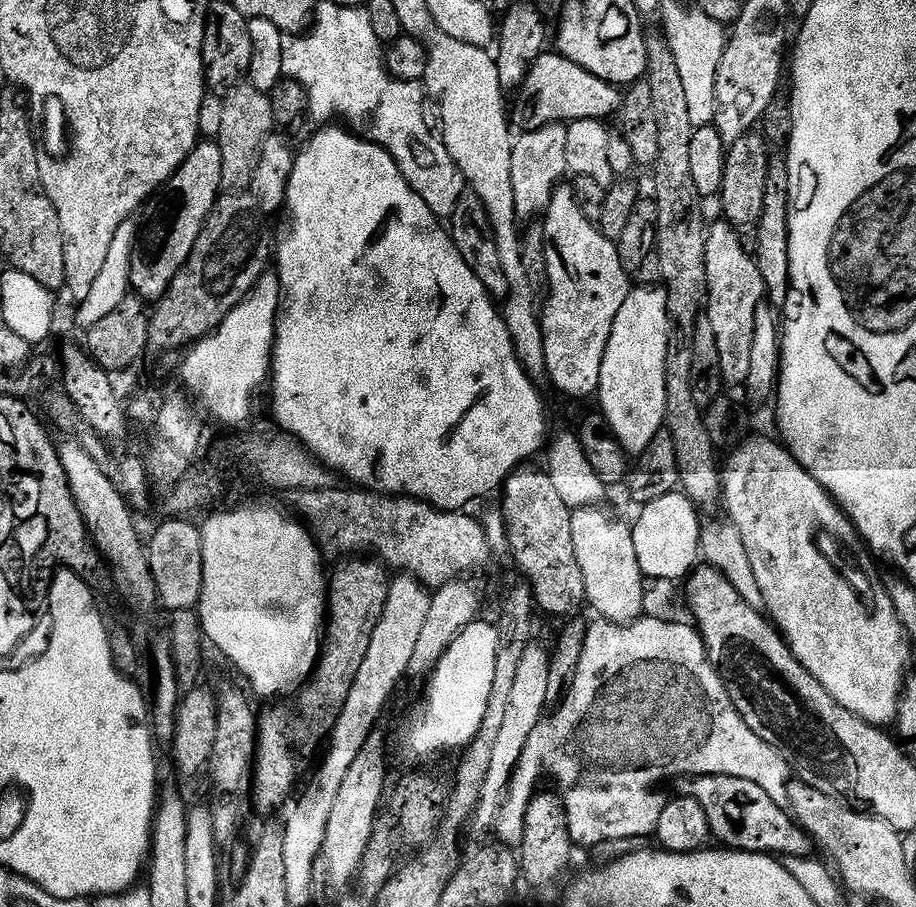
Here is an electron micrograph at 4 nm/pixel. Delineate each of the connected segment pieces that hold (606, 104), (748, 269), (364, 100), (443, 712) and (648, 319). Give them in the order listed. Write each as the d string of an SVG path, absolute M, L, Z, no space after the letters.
M552 50L539 56L532 63L532 68L515 93L514 99L516 101L513 104L511 101L510 104L511 123L517 129L520 127L520 130L531 130L547 124L571 122L573 120L607 121L609 118L615 117L616 113L620 111L622 92L617 85L606 82L602 78L594 78L594 74L590 74L590 70L582 70L582 66L574 66L574 62L570 62L565 56L561 56L559 52Z
M719 222L706 232L706 315L714 330L714 339L718 342L718 366L725 385L737 384L743 386L746 374L750 374L750 349L754 342L754 326L756 325L756 310L765 301L766 293L762 274L758 274L758 266L753 253L744 249L740 241L741 233L730 227L726 222Z
M320 2L316 5L311 28L307 34L285 35L282 42L283 75L287 79L297 80L306 90L308 116L324 120L320 122L332 122L336 115L340 115L345 120L343 123L360 139L369 140L392 155L406 182L420 195L422 202L430 206L436 217L452 217L454 206L458 206L458 198L466 190L465 178L458 170L454 158L450 158L443 139L437 133L436 136L432 133L432 128L424 117L425 89L417 81L398 80L388 71L386 52L378 34L374 34L374 26L370 26L368 11L364 8L343 8L334 2Z
M478 618L451 646L432 669L428 680L428 693L424 705L408 732L408 744L416 756L432 756L435 752L448 752L451 748L463 750L471 743L486 711L486 702L493 685L495 655L498 651L498 634L495 623L487 624Z
M660 286L633 287L622 302L622 310L618 310L618 318L614 318L614 330L610 330L610 342L602 358L598 408L632 458L641 456L665 427L669 330L668 295Z

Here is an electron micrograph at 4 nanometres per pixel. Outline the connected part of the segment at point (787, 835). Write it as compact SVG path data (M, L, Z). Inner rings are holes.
M693 776L691 779L681 779L679 784L679 795L692 796L694 802L698 802L698 806L702 806L711 839L713 841L721 840L724 843L721 845L725 849L771 854L776 858L785 858L784 856L804 858L809 855L810 840L804 829L794 822L793 817L777 801L770 798L770 794L766 794L766 790L762 790L762 786L758 786L754 782L746 782L746 778L734 778L733 776Z

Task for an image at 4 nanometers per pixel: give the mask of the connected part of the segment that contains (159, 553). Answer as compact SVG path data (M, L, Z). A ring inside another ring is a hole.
M168 518L154 532L152 540L149 539L149 564L152 577L155 580L157 597L161 607L167 611L176 609L193 609L200 601L202 582L204 581L204 559L202 558L201 534L197 525L192 525L184 518Z

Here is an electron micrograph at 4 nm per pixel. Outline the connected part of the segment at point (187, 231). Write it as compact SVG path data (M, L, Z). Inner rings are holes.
M200 142L168 179L159 195L147 201L130 262L130 288L141 300L158 302L168 292L178 270L190 258L194 242L198 242L198 234L202 234L212 207L222 195L223 184L219 143Z

